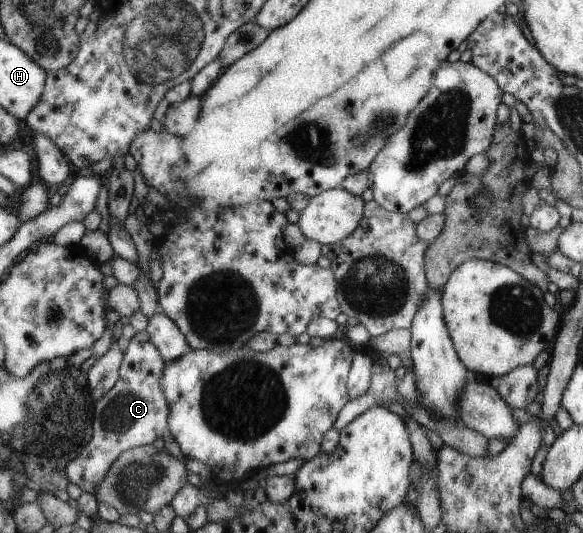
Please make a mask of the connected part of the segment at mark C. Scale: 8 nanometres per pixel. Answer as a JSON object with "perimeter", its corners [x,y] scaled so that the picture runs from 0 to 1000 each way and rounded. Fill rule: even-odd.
{"perimeter":[[[249,621],[228,629],[202,694],[204,713],[194,722],[194,732],[168,752],[160,826],[142,842],[136,859],[117,874],[120,902],[142,921],[165,931],[172,908],[216,844],[262,833],[283,814],[293,760],[274,726],[281,681],[281,670]]]}

